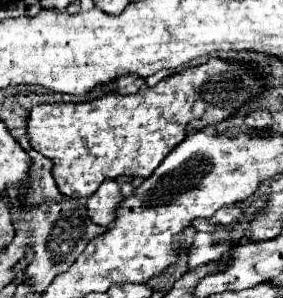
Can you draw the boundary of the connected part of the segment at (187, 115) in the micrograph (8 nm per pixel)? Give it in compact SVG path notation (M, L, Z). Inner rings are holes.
M213 57L203 65L191 65L181 73L169 75L155 87L141 87L133 95L107 93L85 103L35 105L29 115L27 135L31 147L53 161L53 179L59 191L73 199L89 197L105 179L115 179L119 175L143 179L149 177L161 165L161 161L185 139L189 127L205 129L231 119L243 105L267 91L265 83L267 77L261 75L257 65L243 65L237 61L223 61Z

